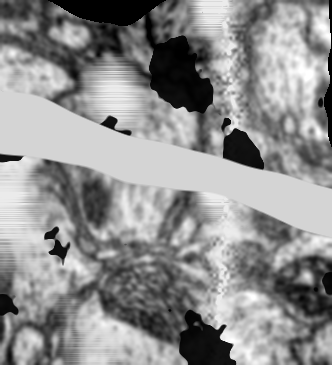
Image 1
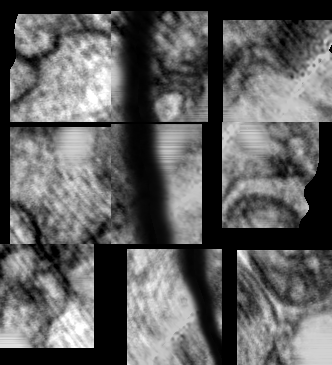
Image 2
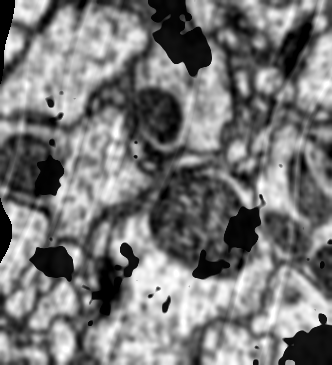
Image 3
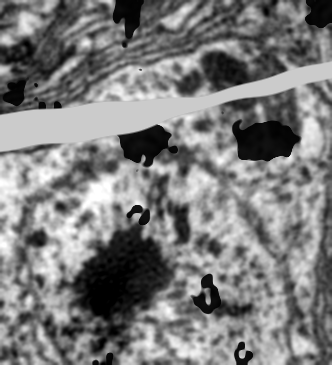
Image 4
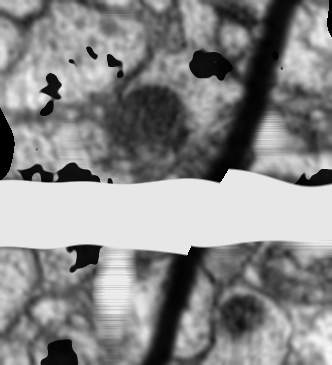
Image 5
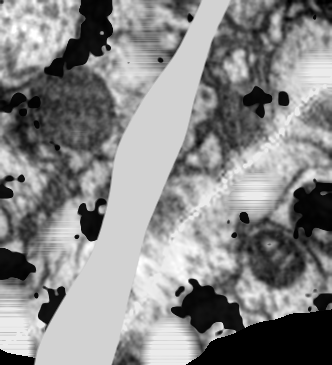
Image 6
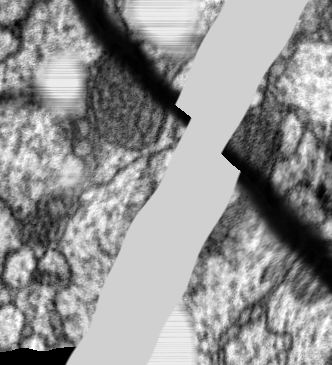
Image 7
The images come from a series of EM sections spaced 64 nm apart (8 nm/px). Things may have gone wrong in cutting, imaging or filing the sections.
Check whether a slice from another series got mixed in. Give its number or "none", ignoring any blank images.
4

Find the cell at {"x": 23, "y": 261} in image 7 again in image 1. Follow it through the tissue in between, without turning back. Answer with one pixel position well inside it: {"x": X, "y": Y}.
{"x": 29, "y": 348}

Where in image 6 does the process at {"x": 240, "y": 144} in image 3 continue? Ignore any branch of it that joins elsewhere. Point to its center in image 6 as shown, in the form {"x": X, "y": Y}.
{"x": 209, "y": 154}

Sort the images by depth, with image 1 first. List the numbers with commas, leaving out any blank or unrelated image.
1, 3, 5, 2, 6, 7

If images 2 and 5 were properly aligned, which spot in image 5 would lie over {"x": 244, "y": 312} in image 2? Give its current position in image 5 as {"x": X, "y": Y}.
{"x": 255, "y": 332}

